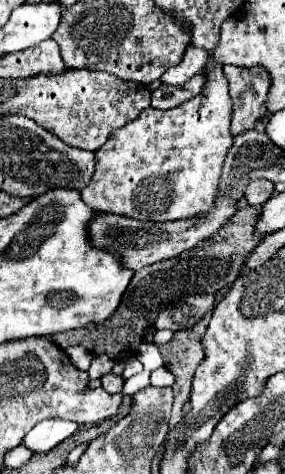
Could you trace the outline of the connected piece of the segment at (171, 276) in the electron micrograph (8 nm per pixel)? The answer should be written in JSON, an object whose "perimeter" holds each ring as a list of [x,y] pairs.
{"perimeter":[[[249,204],[241,206],[237,210],[237,214],[231,216],[221,230],[217,230],[211,238],[199,242],[195,248],[191,248],[175,258],[163,260],[159,264],[151,264],[151,266],[135,272],[131,278],[131,284],[127,286],[127,290],[123,294],[119,308],[115,310],[115,314],[111,318],[107,318],[99,324],[51,334],[45,338],[51,340],[53,344],[57,344],[59,348],[83,346],[93,356],[107,354],[111,360],[121,360],[121,350],[123,350],[123,360],[133,358],[137,354],[139,344],[143,342],[145,326],[149,322],[153,322],[153,318],[169,302],[179,300],[189,294],[199,294],[199,292],[215,294],[215,292],[223,290],[227,284],[235,282],[239,268],[243,266],[243,256],[247,256],[247,252],[251,252],[251,248],[255,248],[255,244],[261,240],[259,236],[253,234],[257,216],[259,216],[259,208],[249,206]]]}

